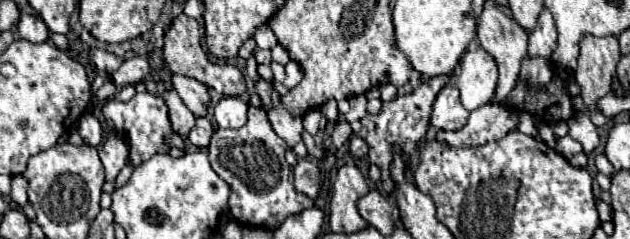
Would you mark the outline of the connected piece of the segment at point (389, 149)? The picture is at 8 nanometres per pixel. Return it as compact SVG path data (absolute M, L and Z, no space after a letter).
M431 77L431 79L425 79L417 91L413 91L411 95L405 95L405 97L397 97L393 101L387 101L383 103L381 111L371 115L367 113L363 119L361 119L361 131L355 133L359 137L363 137L369 145L369 161L373 165L377 165L381 169L381 181L383 181L383 189L385 193L391 193L395 187L393 187L393 181L389 177L389 165L391 165L391 159L395 155L395 149L393 145L401 145L403 147L403 157L405 161L409 159L409 153L413 151L415 143L425 135L427 127L429 127L429 113L431 113L431 105L437 97L437 93L441 91L441 87L449 81L449 77Z

